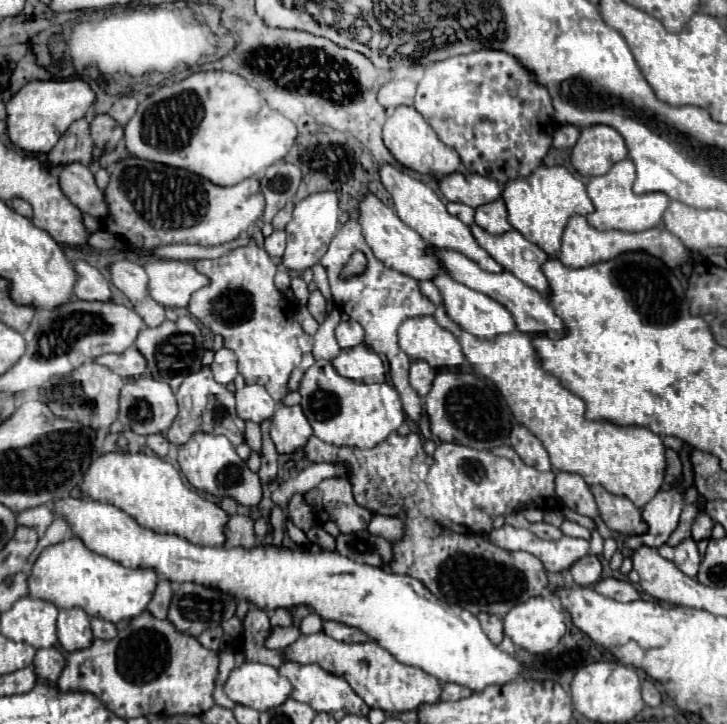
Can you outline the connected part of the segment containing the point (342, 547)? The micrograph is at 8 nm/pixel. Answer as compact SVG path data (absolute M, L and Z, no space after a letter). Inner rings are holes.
M358 530L350 534L340 534L336 538L338 554L376 568L384 568L394 560L392 542L382 536L374 536L368 530Z

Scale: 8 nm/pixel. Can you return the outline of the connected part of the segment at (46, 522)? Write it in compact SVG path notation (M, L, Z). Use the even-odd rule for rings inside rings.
M36 506L36 508L28 508L16 514L16 522L28 528L34 528L38 532L38 536L44 536L46 528L52 524L54 514L48 506Z

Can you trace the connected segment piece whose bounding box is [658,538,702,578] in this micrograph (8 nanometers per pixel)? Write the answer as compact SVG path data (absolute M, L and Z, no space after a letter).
M692 538L684 540L682 544L678 544L678 546L674 546L674 548L668 546L668 544L664 544L662 548L658 548L658 552L660 552L666 560L674 562L686 576L696 578L698 566L700 566L700 562L702 562L702 554L698 552L698 544L696 544Z

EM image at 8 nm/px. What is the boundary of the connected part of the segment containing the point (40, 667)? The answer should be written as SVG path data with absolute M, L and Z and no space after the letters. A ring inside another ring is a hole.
M52 646L52 648L40 648L34 656L34 670L40 680L56 682L60 672L64 668L64 654Z

